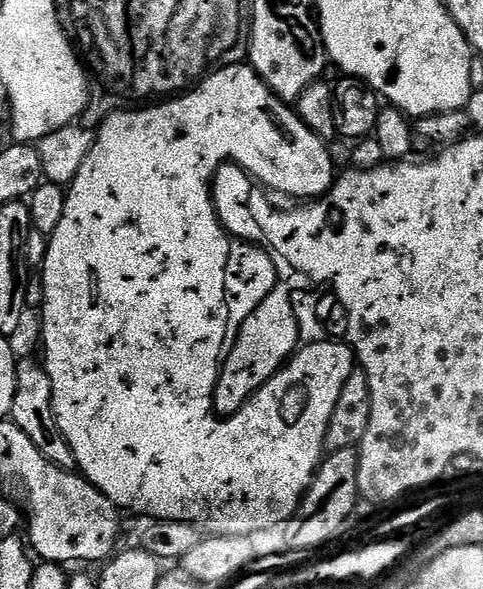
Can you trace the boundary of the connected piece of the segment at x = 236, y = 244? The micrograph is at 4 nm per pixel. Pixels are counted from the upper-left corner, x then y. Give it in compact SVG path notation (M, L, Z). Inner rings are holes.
M242 64L242 66L222 65L220 68L214 69L208 76L200 79L188 92L170 97L160 104L146 106L149 106L146 110L125 110L122 114L113 114L102 124L101 131L99 129L96 131L89 155L83 160L82 167L79 168L73 182L67 186L63 217L59 220L55 232L48 235L47 238L49 247L45 253L45 265L39 270L42 302L41 342L45 345L43 365L51 380L51 396L53 397L53 411L57 427L67 440L67 444L71 444L71 452L75 452L77 470L92 486L102 490L122 511L138 510L139 513L146 514L146 519L149 520L162 518L163 520L191 522L194 526L213 536L218 534L237 536L247 532L259 532L263 528L277 528L297 513L297 505L301 503L301 497L305 494L306 487L313 482L313 475L316 474L317 467L323 461L327 424L331 422L331 412L335 412L335 400L339 400L339 392L343 392L343 384L347 384L347 376L351 376L351 372L355 368L355 355L353 349L345 345L345 338L333 338L333 334L345 334L345 326L341 326L341 322L345 322L345 318L349 318L349 310L341 310L341 293L337 285L332 280L316 278L313 273L293 266L293 262L289 262L289 258L285 258L285 254L281 254L281 250L277 250L277 246L273 246L273 242L269 242L269 234L265 234L265 226L261 226L261 222L257 222L257 214L253 214L253 194L261 194L261 198L265 198L267 205L273 209L273 214L294 214L299 210L305 210L325 202L335 178L301 178L297 170L291 170L289 178L281 180L281 166L313 166L313 162L317 162L317 166L321 166L321 151L327 146L317 146L315 132L311 132L311 128L307 128L307 124L303 124L296 109L284 102L248 64Z

